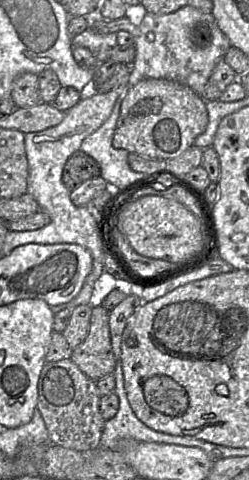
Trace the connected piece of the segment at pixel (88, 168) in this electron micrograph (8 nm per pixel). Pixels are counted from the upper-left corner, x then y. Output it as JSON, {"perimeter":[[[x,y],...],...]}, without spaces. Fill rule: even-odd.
{"perimeter":[[[81,150],[74,152],[66,161],[62,181],[69,192],[83,182],[99,177],[101,169],[97,161]]]}

